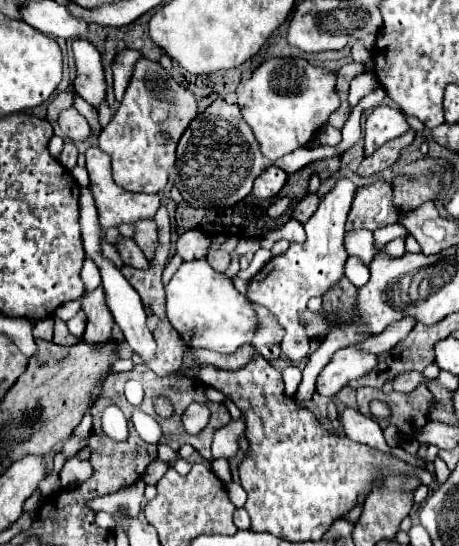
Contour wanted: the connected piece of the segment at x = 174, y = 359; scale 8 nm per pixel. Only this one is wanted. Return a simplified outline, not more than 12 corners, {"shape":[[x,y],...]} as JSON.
{"shape":[[161,319],[153,331],[157,357],[147,363],[159,377],[181,369],[183,337]]}

